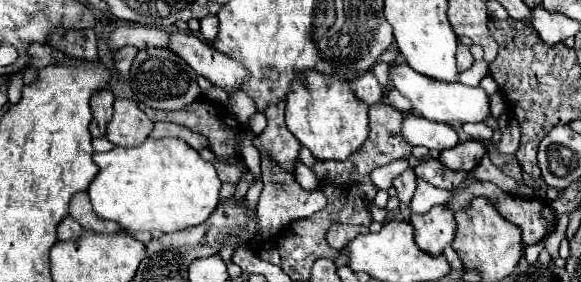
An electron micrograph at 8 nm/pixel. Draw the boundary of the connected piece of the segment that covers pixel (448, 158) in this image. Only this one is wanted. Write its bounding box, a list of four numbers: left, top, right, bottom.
[440,139,488,171]

